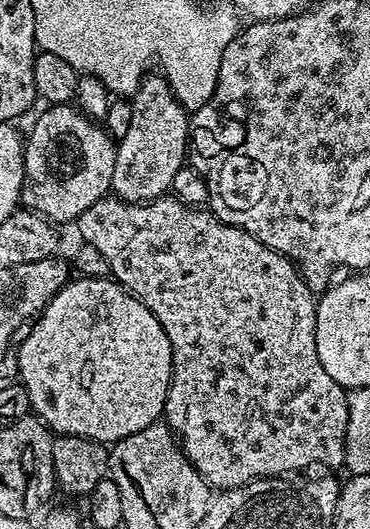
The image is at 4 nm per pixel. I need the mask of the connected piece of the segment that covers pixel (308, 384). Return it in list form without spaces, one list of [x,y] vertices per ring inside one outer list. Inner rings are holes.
[[[105,196],[100,198],[94,204],[90,204],[90,208],[86,212],[82,212],[80,217],[74,223],[75,229],[80,229],[80,234],[87,245],[98,248],[98,252],[102,252],[102,256],[106,256],[106,264],[110,271],[111,277],[119,282],[129,294],[133,294],[135,298],[139,298],[142,304],[146,304],[146,308],[150,308],[150,312],[162,324],[162,328],[166,332],[166,336],[170,340],[170,348],[172,349],[172,379],[168,385],[168,395],[166,396],[166,404],[164,405],[163,421],[167,422],[172,433],[176,435],[180,447],[184,450],[184,454],[190,460],[190,464],[194,464],[194,468],[208,482],[209,487],[215,488],[217,491],[233,490],[235,486],[244,486],[248,482],[254,481],[255,478],[279,478],[281,476],[292,476],[297,472],[304,472],[307,466],[324,466],[320,468],[332,468],[328,466],[344,466],[344,432],[348,423],[348,394],[345,387],[339,386],[334,380],[330,380],[330,375],[326,373],[326,368],[322,368],[322,360],[318,360],[318,344],[316,343],[316,304],[317,299],[314,297],[314,291],[308,287],[308,283],[304,281],[304,275],[294,265],[291,258],[284,257],[276,250],[272,250],[266,244],[262,244],[254,236],[250,236],[250,232],[246,232],[237,226],[226,224],[212,213],[211,209],[201,208],[199,206],[188,206],[184,202],[178,201],[174,196],[163,196],[156,199],[150,199],[148,202],[124,202],[123,199],[115,196]]]

